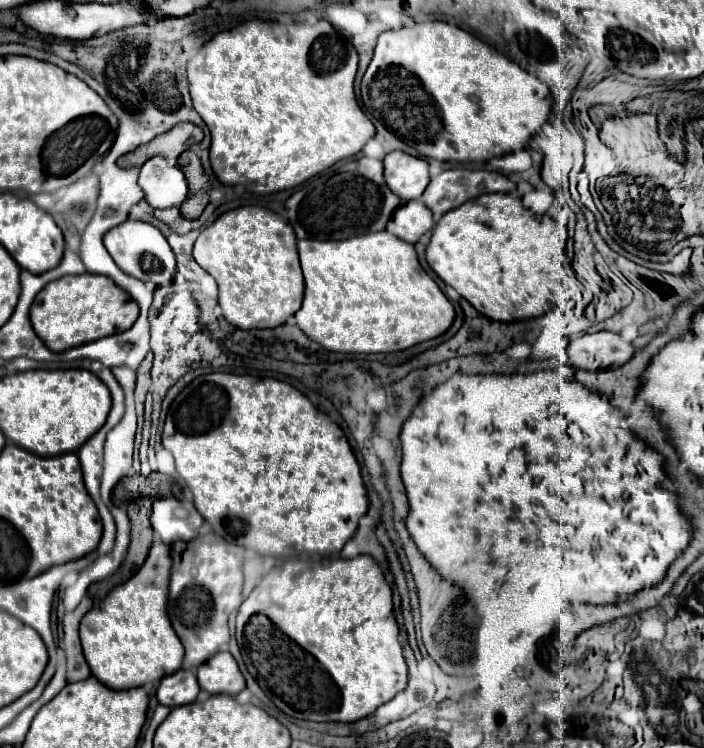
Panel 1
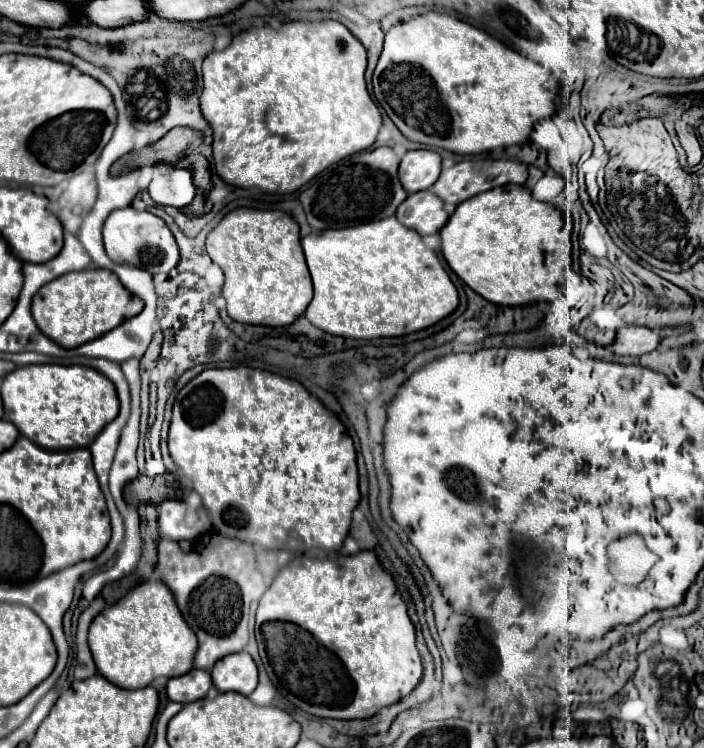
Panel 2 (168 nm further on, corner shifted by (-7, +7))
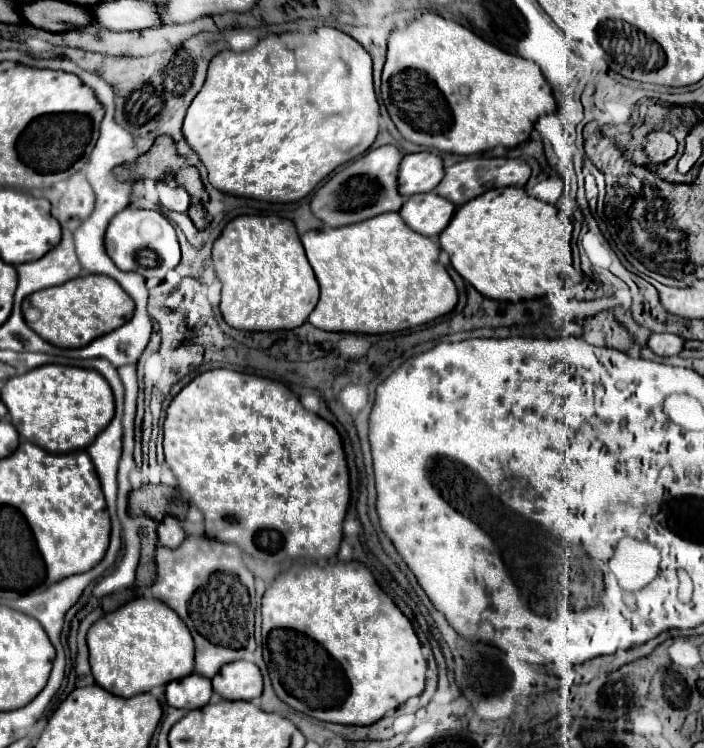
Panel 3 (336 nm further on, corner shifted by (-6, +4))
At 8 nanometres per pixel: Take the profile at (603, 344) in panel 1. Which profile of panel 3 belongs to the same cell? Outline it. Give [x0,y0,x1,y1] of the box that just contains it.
[648,334,684,356]

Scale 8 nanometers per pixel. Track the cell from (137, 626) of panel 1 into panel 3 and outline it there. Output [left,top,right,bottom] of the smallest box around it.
[87,598,195,698]

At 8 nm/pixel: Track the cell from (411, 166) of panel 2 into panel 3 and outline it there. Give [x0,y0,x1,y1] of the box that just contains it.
[398,152,444,196]

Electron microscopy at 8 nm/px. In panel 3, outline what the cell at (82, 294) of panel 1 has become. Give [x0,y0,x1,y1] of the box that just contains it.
[24,274,134,348]

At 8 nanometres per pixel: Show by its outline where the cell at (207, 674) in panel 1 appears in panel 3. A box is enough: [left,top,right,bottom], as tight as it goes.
[212,660,262,700]

